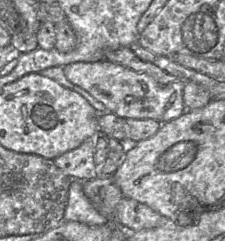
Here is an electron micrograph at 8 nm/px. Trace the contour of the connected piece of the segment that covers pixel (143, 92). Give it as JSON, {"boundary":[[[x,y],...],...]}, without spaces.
{"boundary":[[[107,59],[93,63],[75,62],[63,69],[71,83],[87,91],[103,103],[109,112],[121,118],[152,119],[163,124],[180,117],[186,111],[183,101],[184,83],[161,85],[148,74],[136,72]]]}

